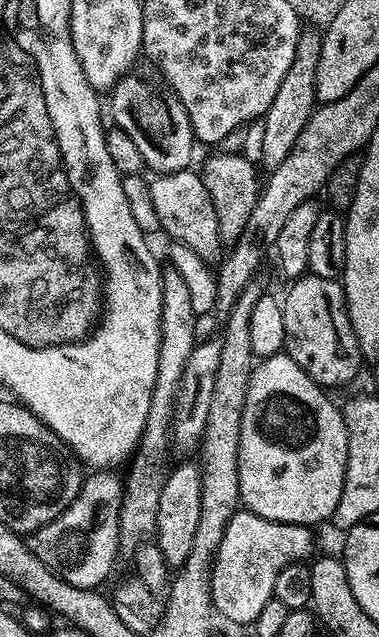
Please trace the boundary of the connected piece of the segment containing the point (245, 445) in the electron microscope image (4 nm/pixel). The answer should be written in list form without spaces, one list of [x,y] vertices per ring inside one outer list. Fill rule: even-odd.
[[[273,354],[270,358],[263,358],[255,365],[250,374],[250,387],[248,388],[248,400],[244,400],[244,420],[240,424],[240,452],[238,453],[238,497],[245,509],[251,510],[256,516],[264,516],[264,520],[276,520],[288,524],[300,524],[301,526],[313,527],[314,522],[322,522],[333,519],[336,504],[340,504],[340,496],[346,479],[346,461],[348,460],[348,432],[342,419],[339,403],[329,398],[323,387],[317,386],[292,360],[289,354]]]

